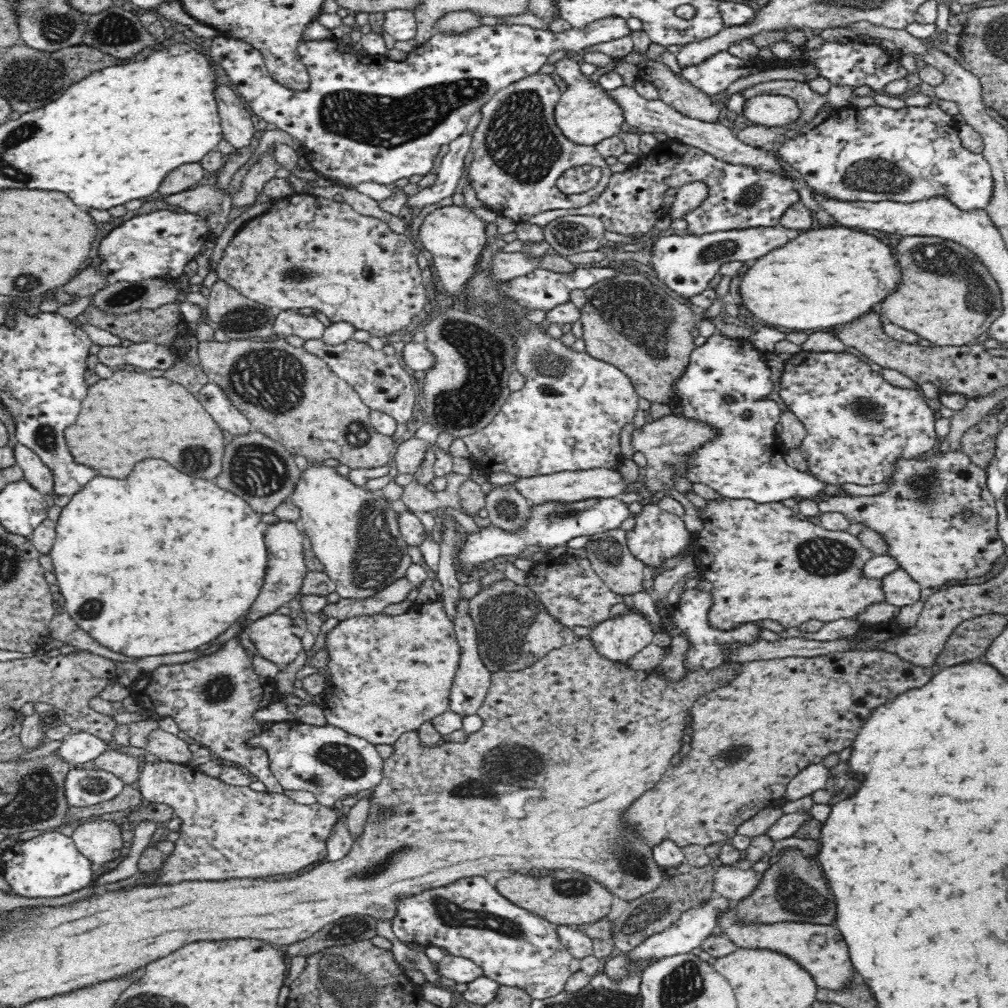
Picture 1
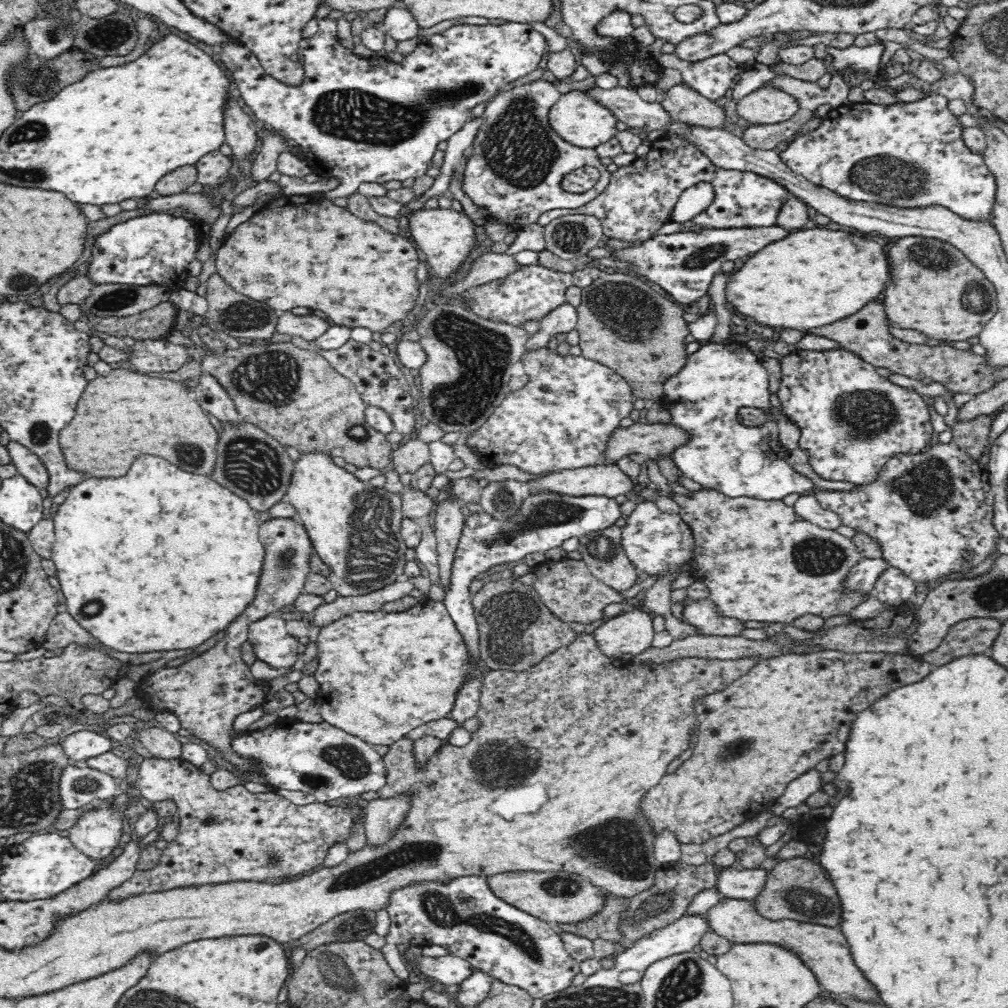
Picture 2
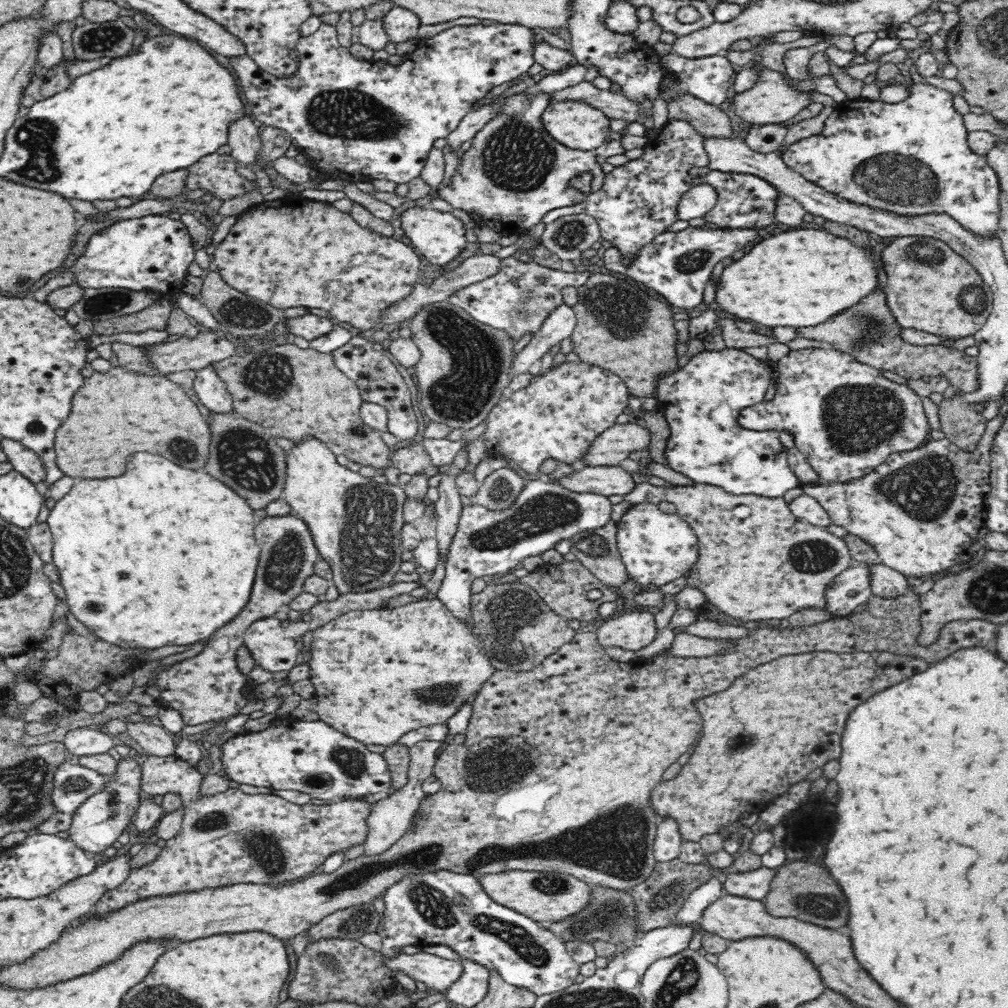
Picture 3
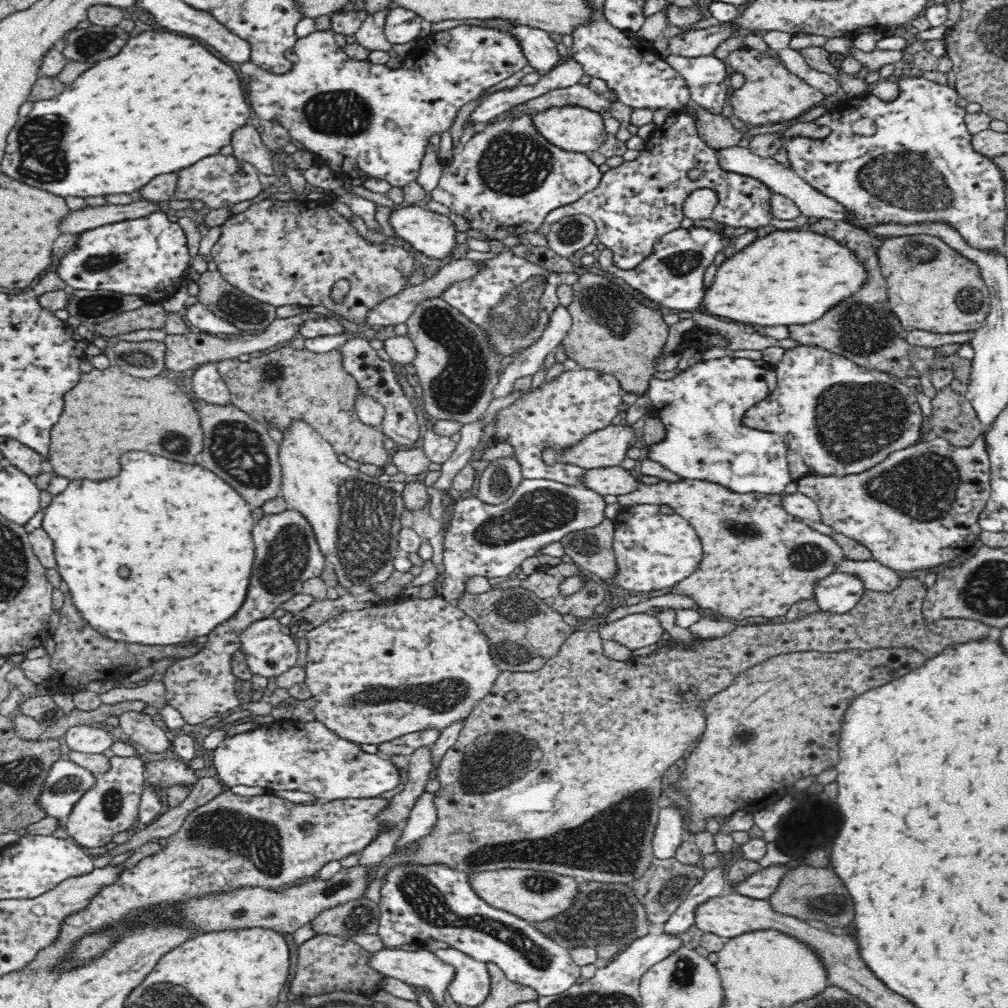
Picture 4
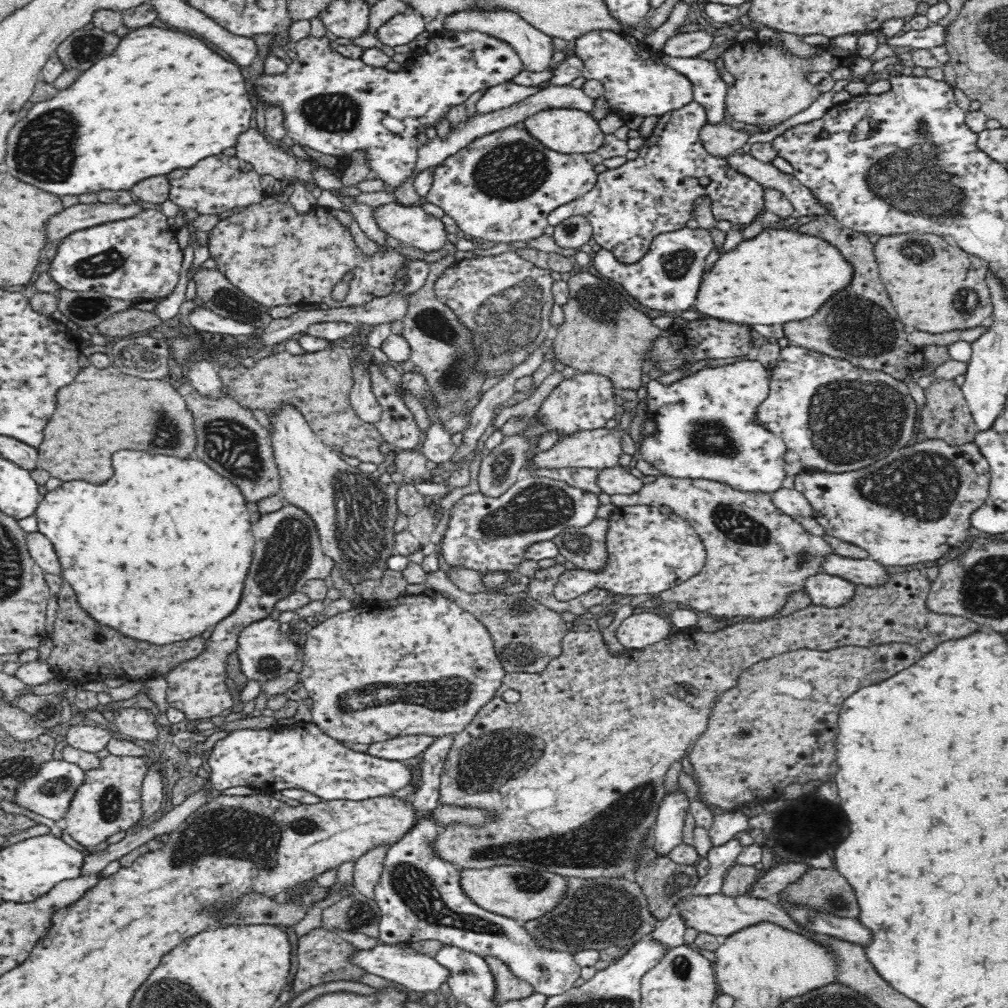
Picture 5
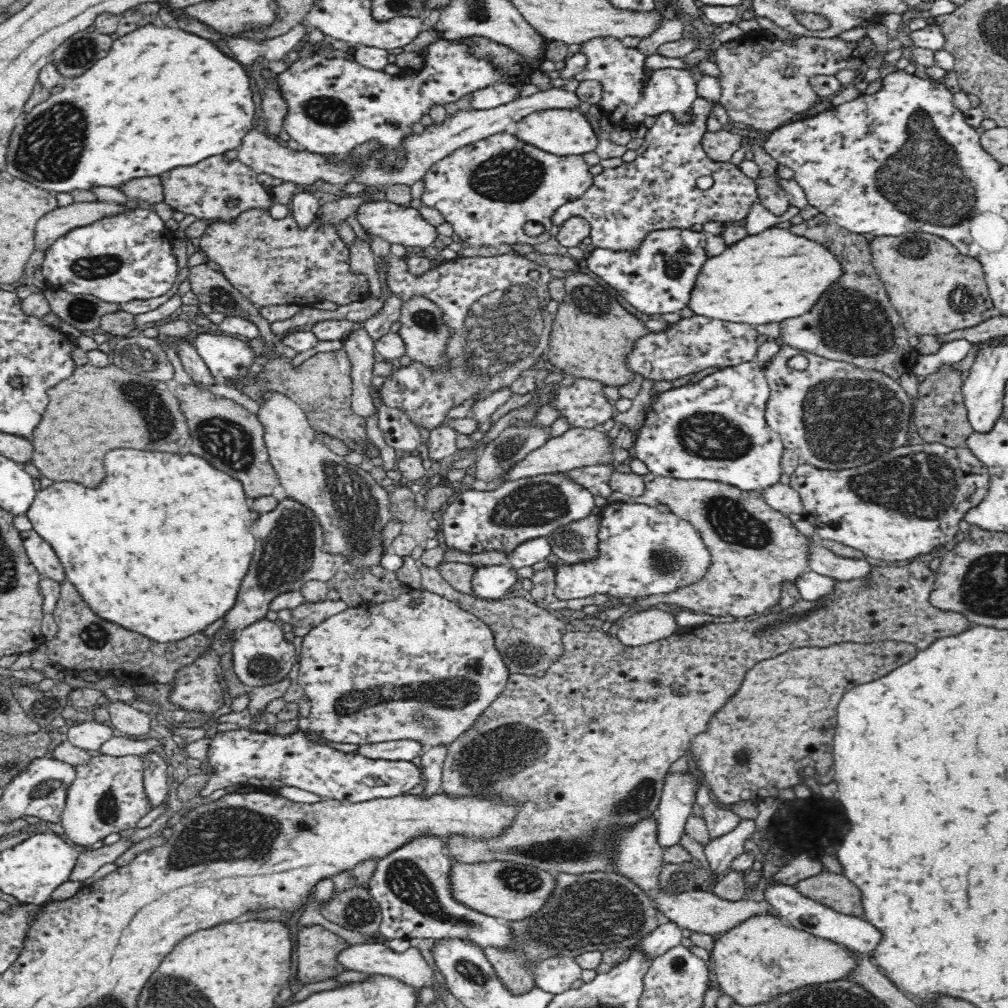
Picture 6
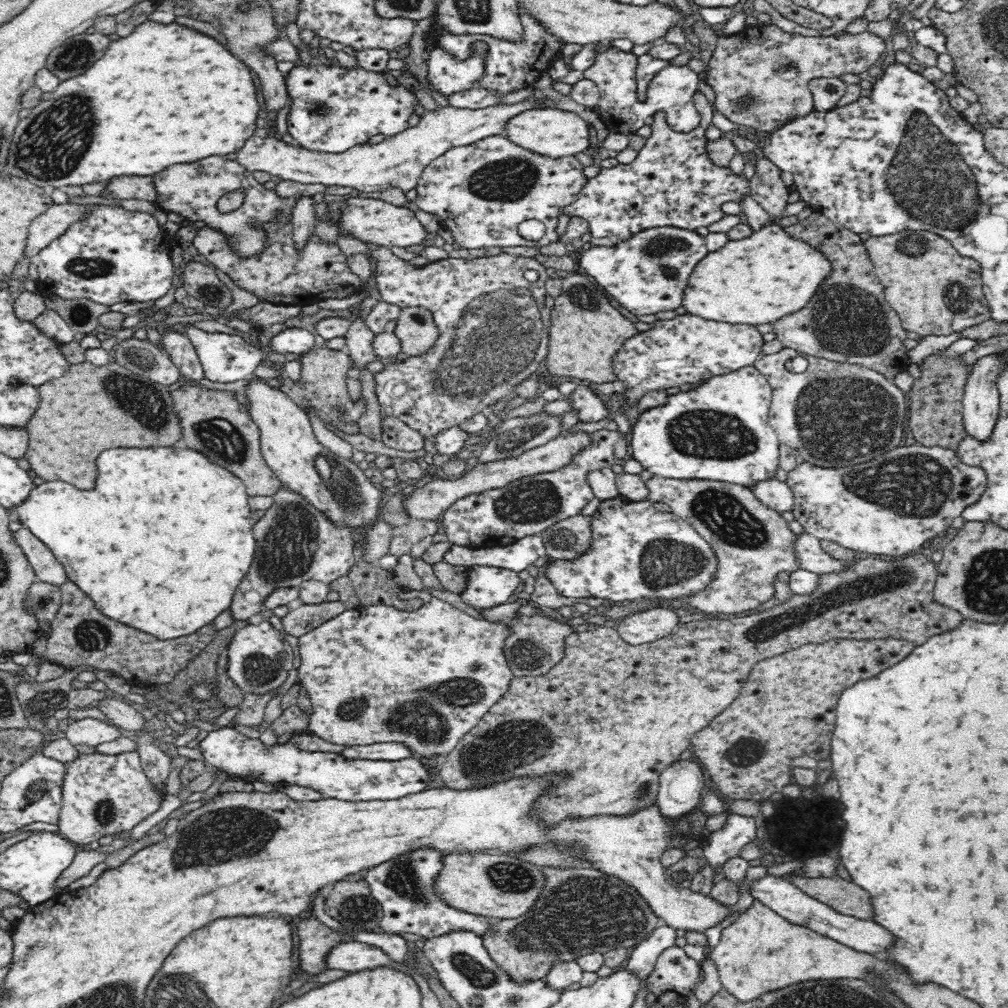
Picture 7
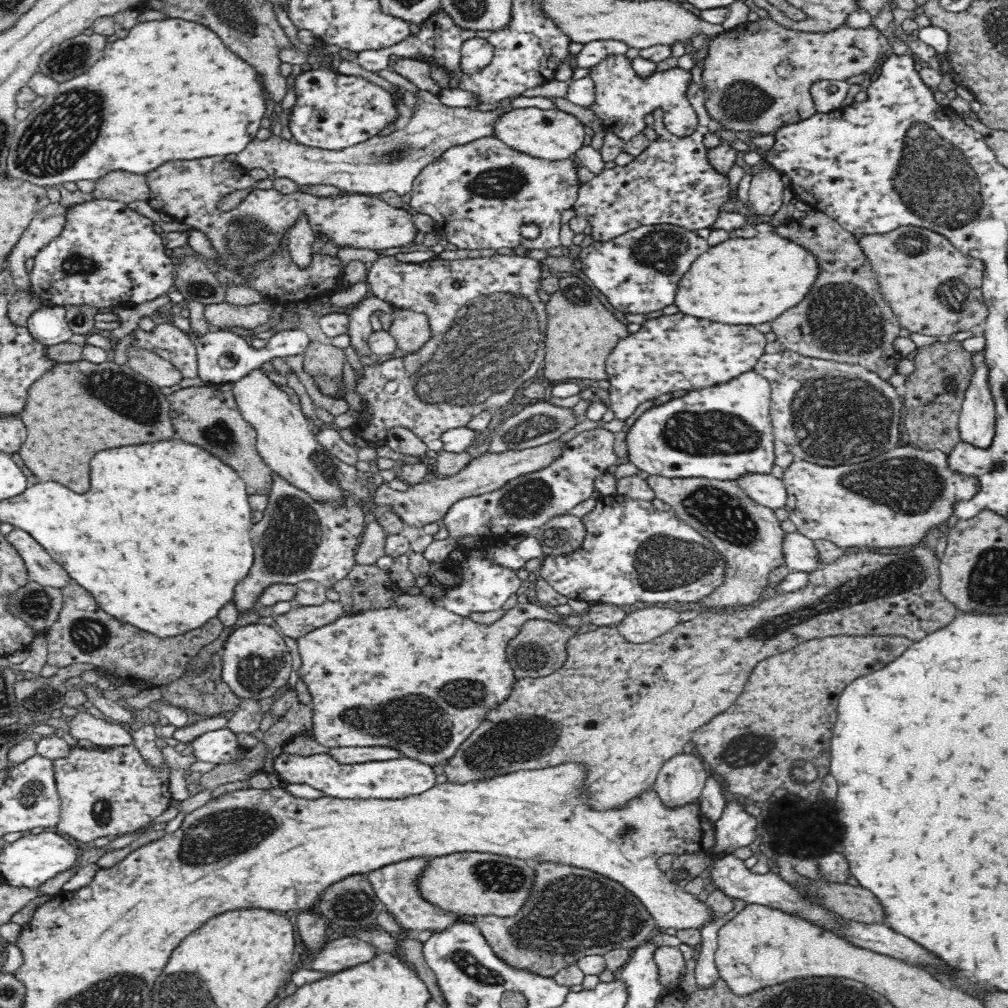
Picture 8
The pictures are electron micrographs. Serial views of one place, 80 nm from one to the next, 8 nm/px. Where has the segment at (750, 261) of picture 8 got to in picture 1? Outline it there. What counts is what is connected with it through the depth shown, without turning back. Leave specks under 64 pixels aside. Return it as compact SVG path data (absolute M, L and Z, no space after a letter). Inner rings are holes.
M852 228L810 229L782 250L760 258L740 284L742 305L758 318L794 330L826 330L850 324L892 296L902 284L902 268L880 238Z

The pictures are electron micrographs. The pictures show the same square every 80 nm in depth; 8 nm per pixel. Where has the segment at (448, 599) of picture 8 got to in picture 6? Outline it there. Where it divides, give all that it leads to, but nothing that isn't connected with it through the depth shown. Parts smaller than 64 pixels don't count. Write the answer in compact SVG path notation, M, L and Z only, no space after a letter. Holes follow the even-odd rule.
M514 568L476 569L476 574L472 578L472 583L474 583L472 595L480 595L484 599L501 599L507 596L508 590L517 582L517 577Z

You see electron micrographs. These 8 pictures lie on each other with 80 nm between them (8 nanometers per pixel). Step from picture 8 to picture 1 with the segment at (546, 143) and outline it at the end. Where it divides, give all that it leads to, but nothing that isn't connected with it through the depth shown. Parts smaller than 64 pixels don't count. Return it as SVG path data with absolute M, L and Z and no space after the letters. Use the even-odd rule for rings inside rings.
M569 58L558 60L554 70L568 84L568 92L560 96L554 116L558 127L572 142L581 145L595 145L600 140L618 135L622 131L622 124L626 124L625 110L599 82L590 80L590 75L582 73L580 63Z

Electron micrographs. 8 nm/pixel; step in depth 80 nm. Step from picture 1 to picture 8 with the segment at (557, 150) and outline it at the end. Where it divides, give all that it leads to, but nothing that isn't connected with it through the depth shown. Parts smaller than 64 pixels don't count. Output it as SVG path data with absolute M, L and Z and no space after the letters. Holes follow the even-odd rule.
M492 135L489 137L478 138L474 142L469 142L462 146L453 146L448 150L445 150L434 162L426 165L422 172L414 180L413 188L411 191L410 205L421 214L428 215L435 222L435 231L441 237L444 237L449 243L450 247L462 249L462 250L481 250L481 249L493 249L499 250L501 248L517 249L519 247L530 250L539 249L547 250L550 248L556 248L561 246L560 242L560 230L561 230L561 216L565 210L573 208L580 190L580 178L578 178L578 168L576 164L570 159L570 157L562 160L546 160L543 158L534 157L530 154L526 154L514 147L510 147L508 143L502 141L502 139ZM526 222L536 222L536 224L542 226L542 236L536 238L536 240L526 240L520 236L520 226L526 224Z

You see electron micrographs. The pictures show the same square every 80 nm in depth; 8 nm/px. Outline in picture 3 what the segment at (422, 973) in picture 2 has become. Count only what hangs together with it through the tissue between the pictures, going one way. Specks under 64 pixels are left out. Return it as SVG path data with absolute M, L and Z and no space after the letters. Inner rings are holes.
M421 951L414 954L399 953L396 958L385 958L392 972L408 973L412 979L425 983L430 992L446 991L460 980L464 966L459 960L442 958Z

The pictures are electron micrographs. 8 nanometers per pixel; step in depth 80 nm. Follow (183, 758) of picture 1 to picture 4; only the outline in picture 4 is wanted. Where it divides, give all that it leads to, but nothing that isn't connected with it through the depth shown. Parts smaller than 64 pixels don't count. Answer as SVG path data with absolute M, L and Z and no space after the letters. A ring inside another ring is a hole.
M128 711L119 716L119 720L129 742L138 742L144 751L162 755L172 749L172 734L161 724L154 723L150 715Z

